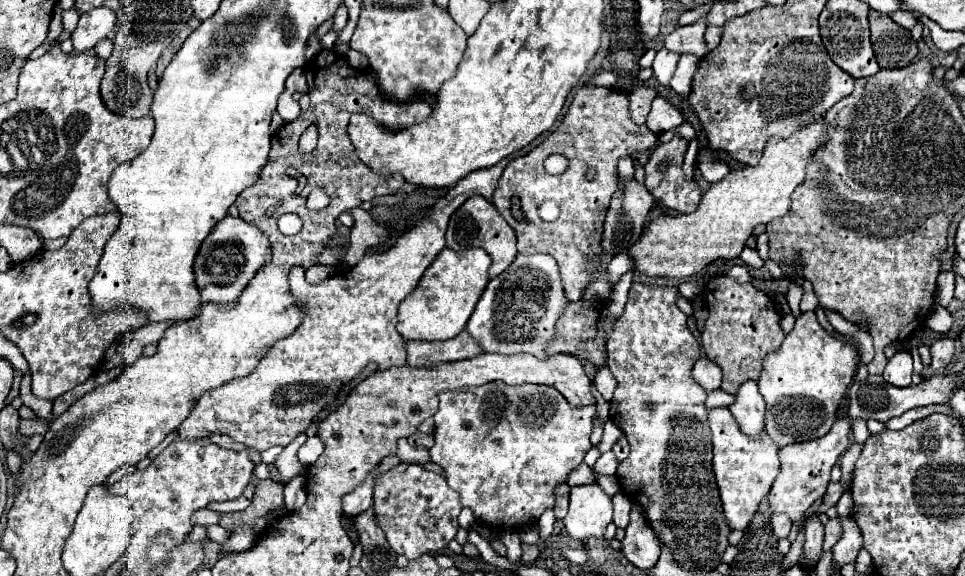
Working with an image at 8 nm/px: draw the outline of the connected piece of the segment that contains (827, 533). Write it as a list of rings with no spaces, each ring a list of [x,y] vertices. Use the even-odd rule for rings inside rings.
[[[838,518],[828,520],[828,524],[824,526],[824,546],[822,546],[822,550],[824,550],[824,552],[832,550],[832,546],[838,542],[840,536],[842,536],[842,528],[840,528],[840,524],[838,524]]]

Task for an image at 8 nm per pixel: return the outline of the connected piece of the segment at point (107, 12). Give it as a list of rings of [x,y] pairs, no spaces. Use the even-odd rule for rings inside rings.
[[[96,8],[92,12],[80,14],[78,26],[72,32],[72,42],[74,42],[74,50],[76,52],[86,52],[92,50],[98,42],[106,40],[106,38],[114,38],[116,32],[116,12],[110,8]]]

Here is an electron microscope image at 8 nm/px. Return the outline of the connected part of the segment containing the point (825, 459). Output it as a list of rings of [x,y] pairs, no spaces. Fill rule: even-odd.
[[[838,418],[832,426],[832,430],[818,440],[802,442],[802,444],[788,444],[784,446],[780,454],[780,474],[768,494],[768,506],[770,514],[786,514],[790,522],[794,522],[798,528],[802,526],[808,508],[824,496],[828,482],[830,482],[830,470],[832,466],[842,458],[844,450],[848,449],[848,436],[850,436],[850,420]]]

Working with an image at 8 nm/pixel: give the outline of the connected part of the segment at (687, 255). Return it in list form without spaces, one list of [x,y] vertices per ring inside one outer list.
[[[824,120],[812,122],[790,138],[770,138],[756,166],[728,172],[720,182],[706,190],[694,212],[652,220],[644,228],[640,240],[628,250],[636,260],[634,270],[644,272],[646,276],[682,280],[694,276],[718,258],[738,258],[754,226],[768,224],[788,212],[790,194],[800,182],[804,182],[808,156],[822,144],[822,140]]]

